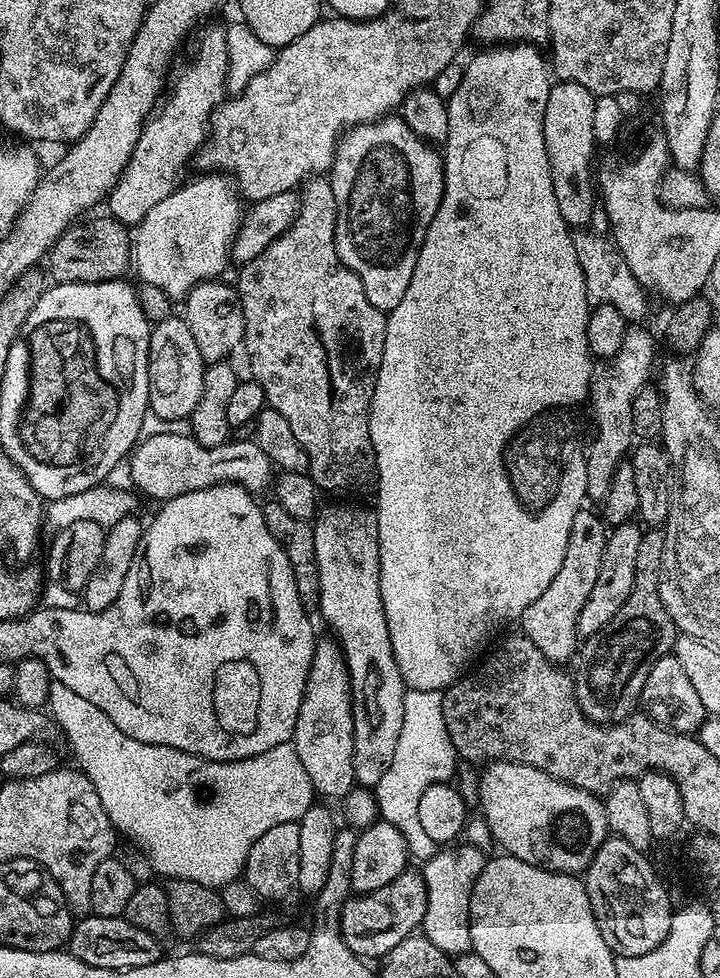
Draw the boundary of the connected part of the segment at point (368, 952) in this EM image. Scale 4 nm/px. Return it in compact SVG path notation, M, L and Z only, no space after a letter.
M409 866L394 882L382 886L382 890L349 895L340 911L340 937L355 956L382 958L398 942L413 935L423 925L426 912L426 882L423 871Z

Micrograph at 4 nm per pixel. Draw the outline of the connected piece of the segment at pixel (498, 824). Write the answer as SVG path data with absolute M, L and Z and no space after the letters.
M510 760L489 763L481 772L484 773L480 776L480 808L493 838L507 855L552 872L583 874L588 871L594 854L610 835L604 802L599 795L555 780L534 766L514 764Z

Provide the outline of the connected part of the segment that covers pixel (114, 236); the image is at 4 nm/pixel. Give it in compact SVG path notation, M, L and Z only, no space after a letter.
M109 216L78 222L56 240L46 257L46 265L56 284L93 284L121 279L131 265L131 235L127 225Z

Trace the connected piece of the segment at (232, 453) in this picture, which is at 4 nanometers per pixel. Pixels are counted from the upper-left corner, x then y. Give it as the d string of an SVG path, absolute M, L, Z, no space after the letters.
M154 434L144 436L130 453L127 461L132 475L132 488L153 496L156 502L173 500L187 492L209 488L215 484L241 484L247 492L260 494L264 487L271 485L274 480L274 469L270 458L262 454L262 450L252 440L236 441L229 439L227 444L218 446L202 446L191 434Z

